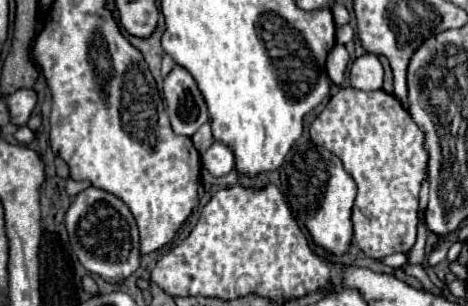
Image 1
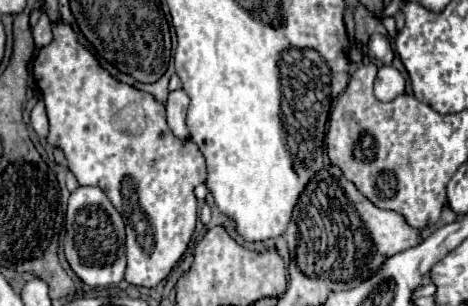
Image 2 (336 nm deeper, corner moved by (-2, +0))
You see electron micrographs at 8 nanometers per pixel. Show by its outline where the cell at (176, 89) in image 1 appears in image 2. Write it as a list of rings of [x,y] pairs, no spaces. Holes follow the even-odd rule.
[[[174,90],[168,96],[166,102],[166,114],[168,114],[168,126],[178,138],[190,138],[188,124],[186,124],[186,110],[188,110],[188,94],[184,90]]]

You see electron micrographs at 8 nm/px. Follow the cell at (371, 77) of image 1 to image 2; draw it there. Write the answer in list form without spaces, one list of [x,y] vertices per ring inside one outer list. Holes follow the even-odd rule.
[[[388,64],[380,66],[376,82],[374,82],[374,96],[382,102],[390,102],[402,92],[404,92],[404,78],[400,76],[400,72]]]

